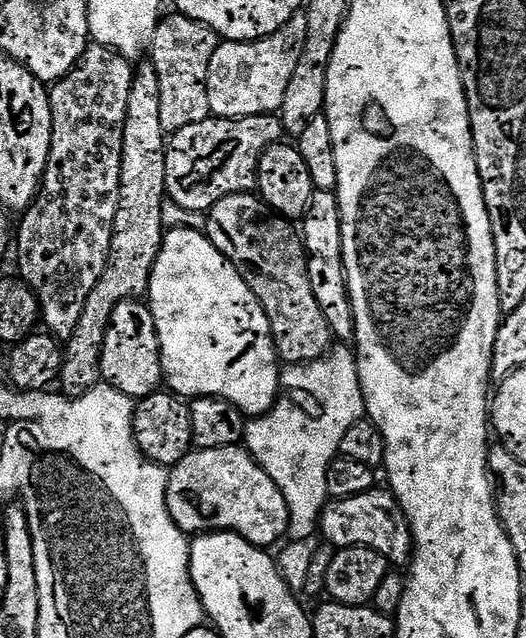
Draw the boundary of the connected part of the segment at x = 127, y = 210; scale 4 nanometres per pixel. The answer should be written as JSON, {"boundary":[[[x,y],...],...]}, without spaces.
{"boundary":[[[143,63],[140,69],[138,66],[137,72],[131,79],[129,107],[123,128],[119,206],[115,212],[109,255],[101,279],[97,279],[93,291],[89,291],[89,299],[85,299],[81,319],[73,335],[66,338],[63,349],[63,366],[59,372],[57,385],[64,397],[72,399],[80,397],[100,384],[99,364],[111,315],[122,301],[142,298],[151,282],[151,272],[159,248],[163,245],[165,232],[161,211],[167,192],[165,187],[167,150],[165,134],[159,118],[160,107],[161,89],[155,68],[150,63]]]}

